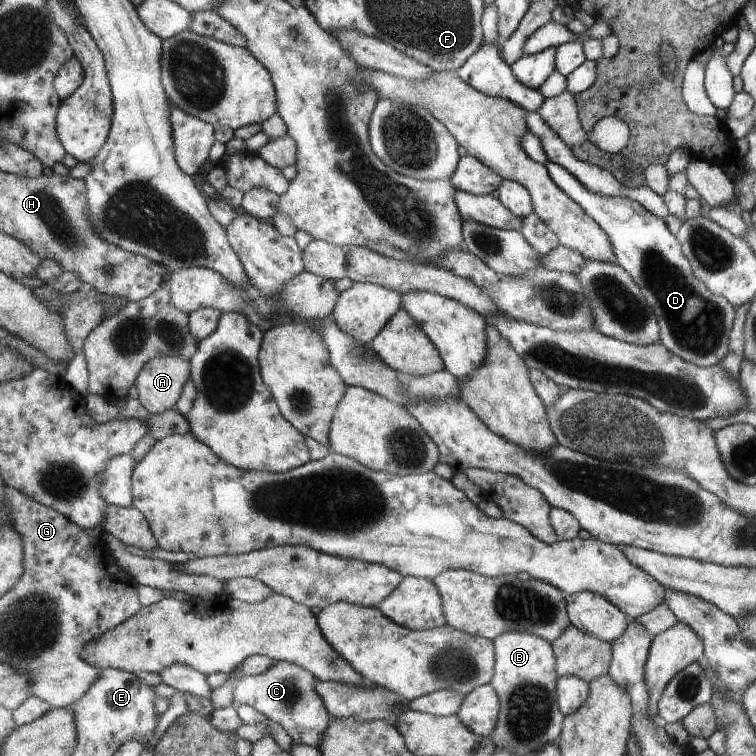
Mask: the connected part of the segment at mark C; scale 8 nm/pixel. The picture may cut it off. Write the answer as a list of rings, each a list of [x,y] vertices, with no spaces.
[[[275,661],[261,675],[246,677],[233,684],[233,703],[235,706],[251,706],[267,719],[277,722],[296,744],[318,748],[333,718],[323,698],[317,693],[319,684],[324,683],[300,665],[290,661]]]

